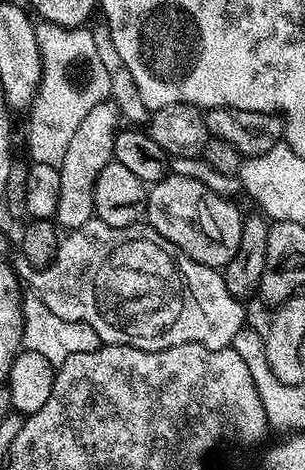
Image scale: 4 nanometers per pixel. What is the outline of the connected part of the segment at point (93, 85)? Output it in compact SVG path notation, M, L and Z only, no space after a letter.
M41 21L37 28L42 31L39 42L42 62L41 84L33 108L29 109L30 129L26 132L26 148L33 163L47 163L59 167L65 151L76 134L76 129L88 111L100 101L109 99L111 82L96 51L90 28L68 28Z

